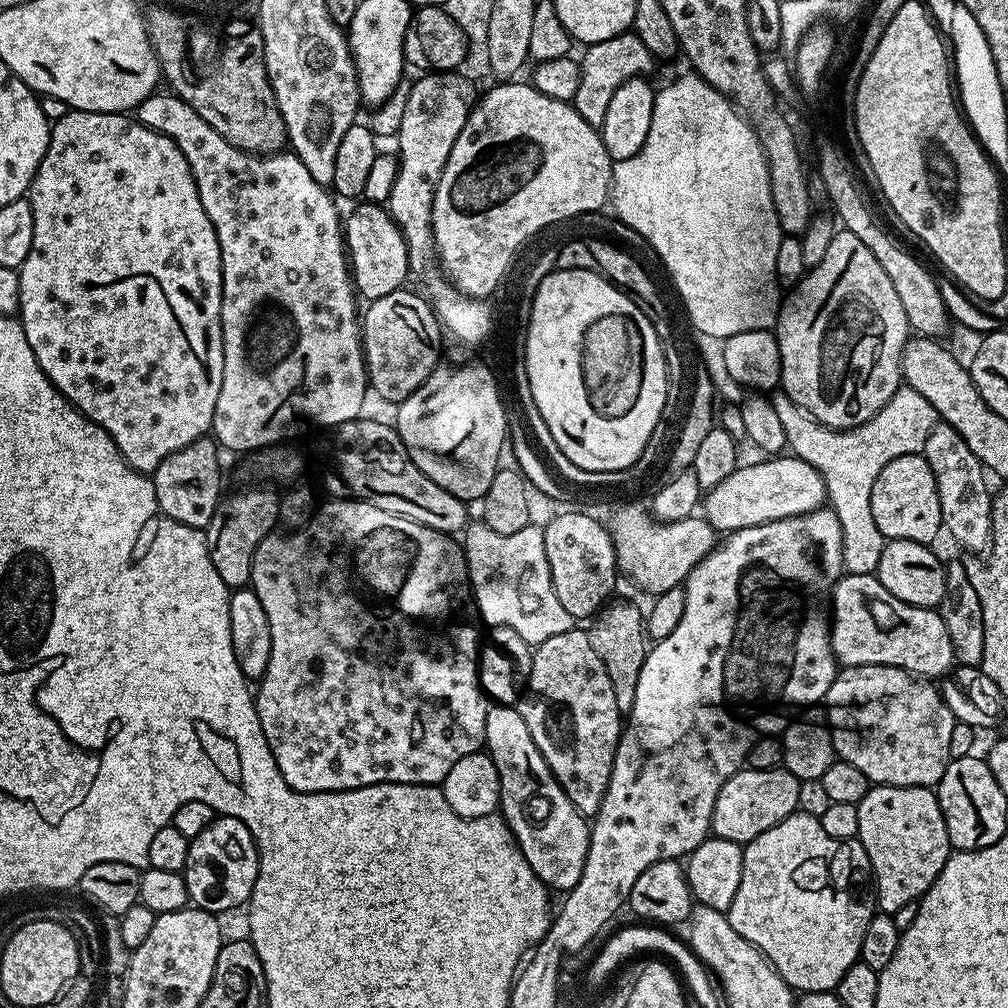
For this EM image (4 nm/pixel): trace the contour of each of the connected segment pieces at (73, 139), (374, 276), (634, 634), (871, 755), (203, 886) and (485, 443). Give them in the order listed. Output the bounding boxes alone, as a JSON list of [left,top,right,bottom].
[[18,110,224,474],[342,202,409,302],[587,600,648,716],[823,664,958,788],[183,815,260,914],[394,362,510,502]]

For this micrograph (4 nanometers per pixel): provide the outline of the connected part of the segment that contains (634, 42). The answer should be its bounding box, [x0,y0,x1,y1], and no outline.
[570,30,654,130]

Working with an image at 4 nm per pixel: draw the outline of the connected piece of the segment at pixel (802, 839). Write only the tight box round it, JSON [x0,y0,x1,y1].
[726,810,878,993]

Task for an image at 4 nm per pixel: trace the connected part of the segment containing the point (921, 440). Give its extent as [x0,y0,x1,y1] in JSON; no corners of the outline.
[770,386,938,573]

